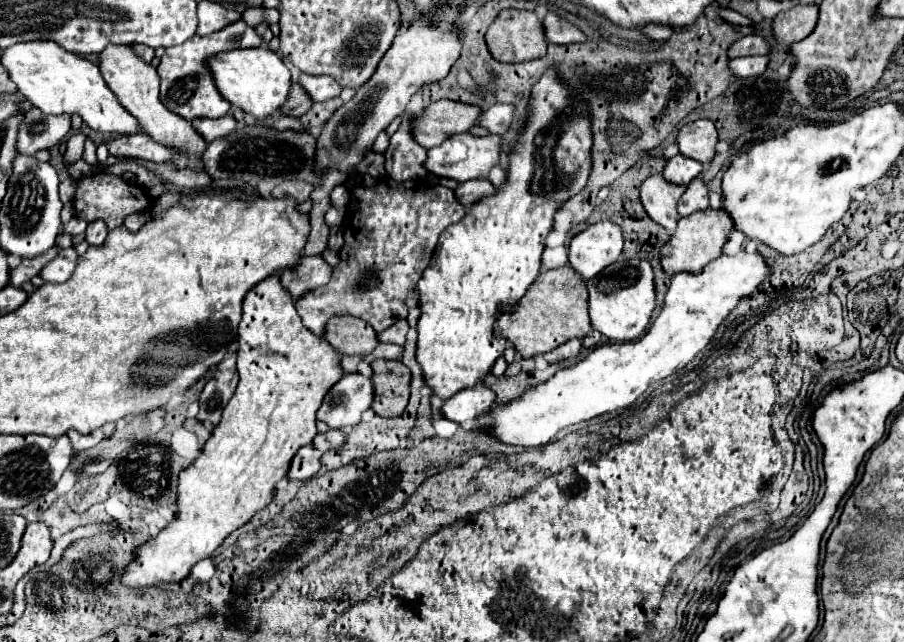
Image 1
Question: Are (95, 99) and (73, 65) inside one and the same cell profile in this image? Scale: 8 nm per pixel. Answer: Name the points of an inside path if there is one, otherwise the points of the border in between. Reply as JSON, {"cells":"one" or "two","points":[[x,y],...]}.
{"cells":"one","points":[[81,87]]}

